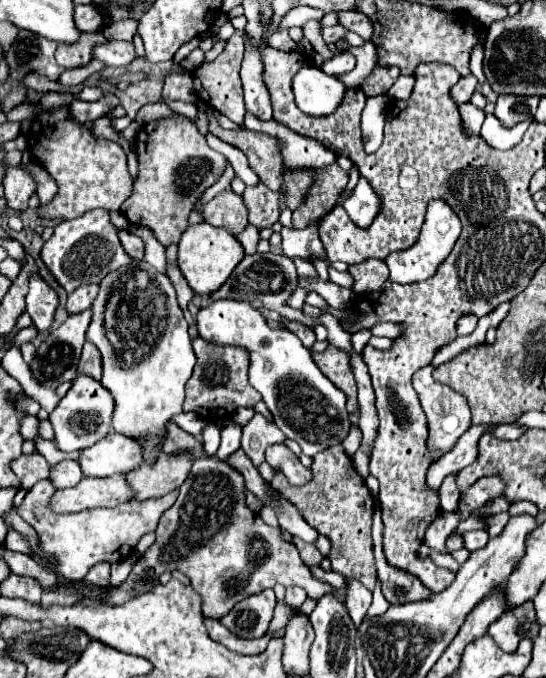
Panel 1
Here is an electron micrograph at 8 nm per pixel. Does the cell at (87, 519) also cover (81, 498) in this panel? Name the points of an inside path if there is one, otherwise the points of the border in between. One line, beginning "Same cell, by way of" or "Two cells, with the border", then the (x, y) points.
Two cells, with the border (57, 489), (53, 500), (50, 502), (51, 511), (57, 513), (81, 512), (82, 510), (92, 508), (115, 508), (124, 502), (135, 500)

